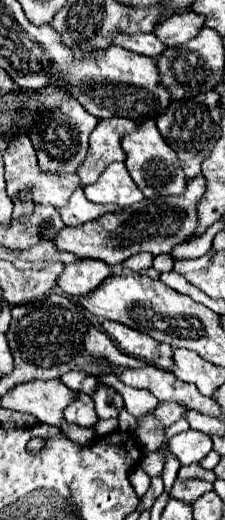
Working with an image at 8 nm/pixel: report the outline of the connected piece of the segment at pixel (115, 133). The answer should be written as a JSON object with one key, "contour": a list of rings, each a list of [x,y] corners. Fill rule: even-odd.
{"contour":[[[123,117],[101,119],[97,123],[95,131],[89,137],[87,159],[77,169],[77,175],[81,177],[83,185],[95,183],[99,175],[107,169],[107,165],[111,165],[113,161],[125,161],[121,139],[135,129],[139,129],[139,123]]]}

